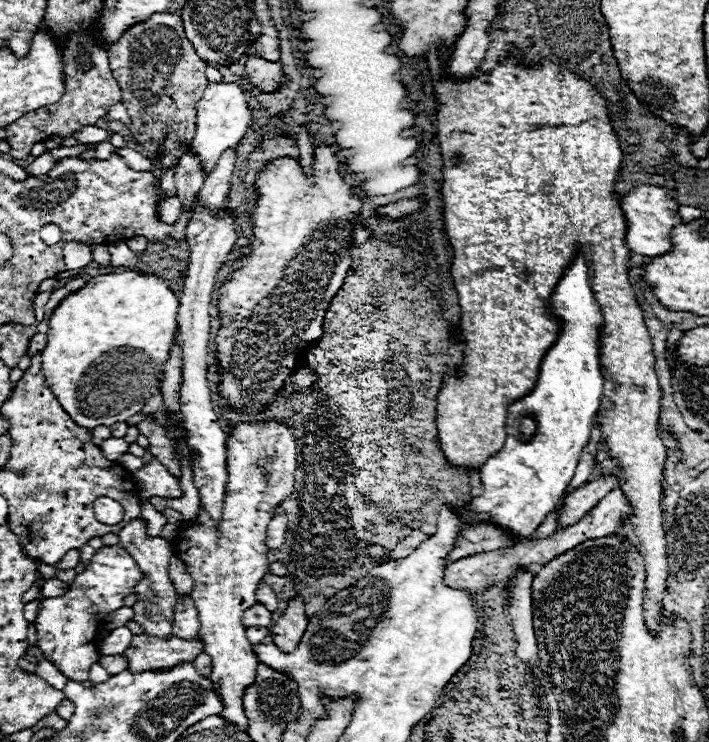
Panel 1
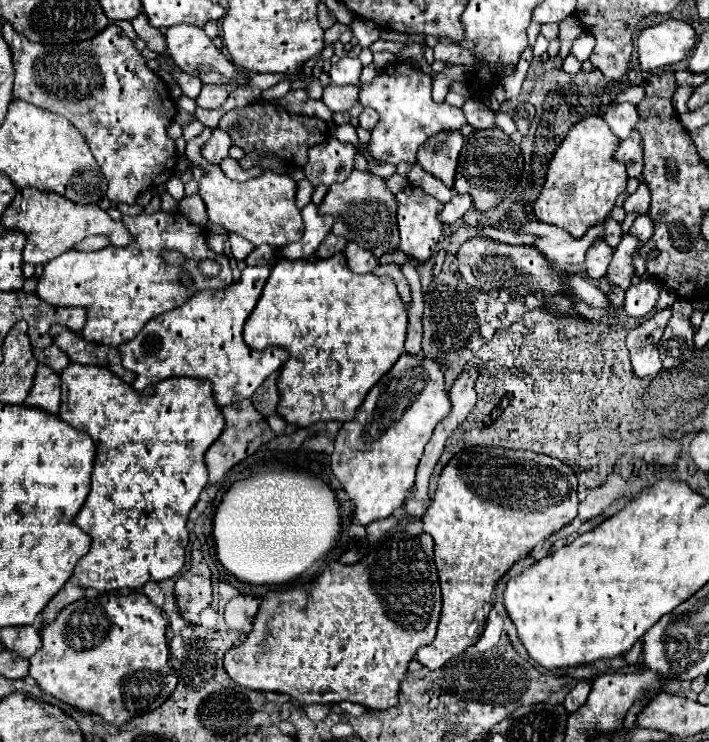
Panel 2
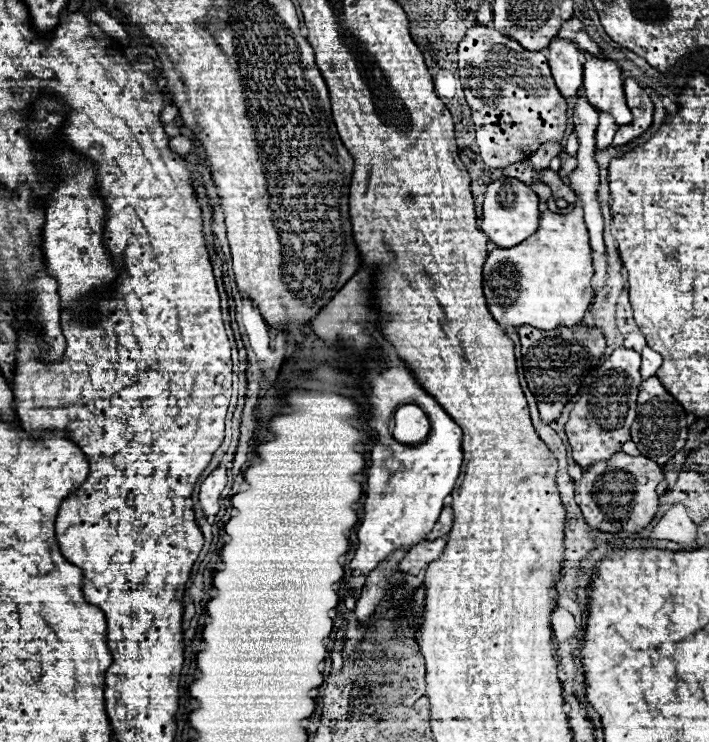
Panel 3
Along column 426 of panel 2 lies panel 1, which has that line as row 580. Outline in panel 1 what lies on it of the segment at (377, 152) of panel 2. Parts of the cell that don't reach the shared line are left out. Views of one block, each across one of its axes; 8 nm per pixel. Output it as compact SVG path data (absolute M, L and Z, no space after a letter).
M122 546L100 548L94 556L92 566L76 576L70 592L66 592L64 596L45 599L40 604L34 628L36 646L40 648L42 656L52 662L68 680L86 682L92 664L96 664L100 658L92 626L102 624L106 614L122 608L122 600L132 594L134 586L140 580L142 572L138 564Z

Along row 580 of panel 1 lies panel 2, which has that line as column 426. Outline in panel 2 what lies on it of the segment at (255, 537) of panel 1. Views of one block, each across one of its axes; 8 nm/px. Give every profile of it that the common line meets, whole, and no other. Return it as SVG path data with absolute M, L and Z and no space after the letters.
M404 188L400 194L396 194L396 200L400 204L400 250L412 258L428 260L442 234L438 212L444 204L428 196L422 188Z

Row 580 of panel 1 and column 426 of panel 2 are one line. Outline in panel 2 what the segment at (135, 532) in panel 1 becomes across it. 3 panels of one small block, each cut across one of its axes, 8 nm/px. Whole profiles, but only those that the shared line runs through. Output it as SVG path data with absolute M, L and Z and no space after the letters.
M440 130L430 136L418 152L418 164L430 172L434 178L442 180L444 186L454 188L456 166L462 150L460 130Z

